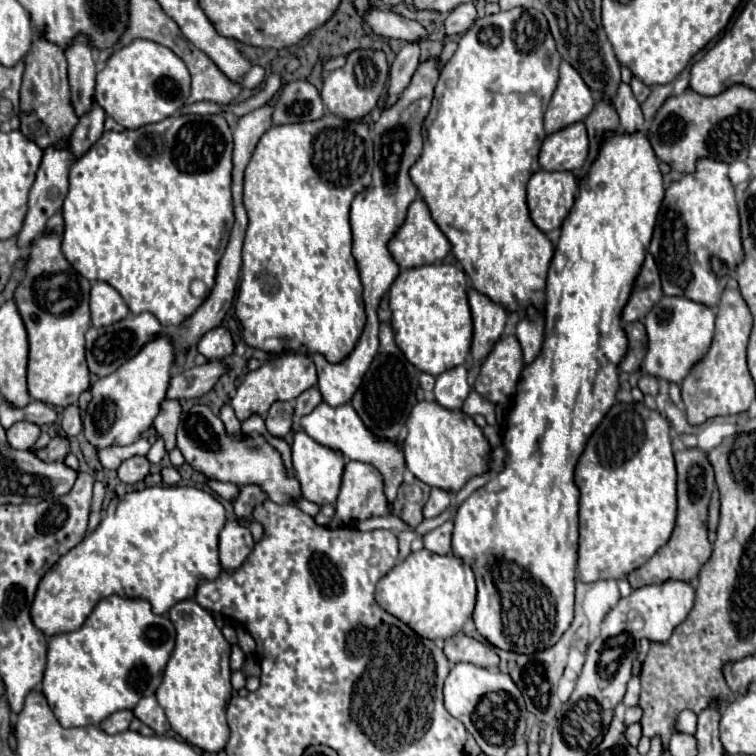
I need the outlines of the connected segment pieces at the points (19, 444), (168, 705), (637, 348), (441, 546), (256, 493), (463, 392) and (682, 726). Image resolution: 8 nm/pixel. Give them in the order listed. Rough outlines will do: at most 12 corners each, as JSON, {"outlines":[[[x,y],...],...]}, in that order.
{"outlines":[[[16,422],[6,430],[8,444],[30,450],[40,436],[32,422]],[[194,600],[156,690],[172,730],[206,752],[230,736],[230,644]],[[642,322],[624,324],[628,354],[622,372],[640,368],[648,338]],[[444,522],[424,536],[424,548],[450,554],[452,522]],[[240,486],[236,518],[250,518],[266,494],[258,486]],[[466,366],[436,378],[436,402],[460,410],[470,392]],[[682,710],[676,718],[676,730],[696,732],[696,714]]]}

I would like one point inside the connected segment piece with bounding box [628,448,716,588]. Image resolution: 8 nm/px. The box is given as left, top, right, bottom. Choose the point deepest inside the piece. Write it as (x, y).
(681, 558)

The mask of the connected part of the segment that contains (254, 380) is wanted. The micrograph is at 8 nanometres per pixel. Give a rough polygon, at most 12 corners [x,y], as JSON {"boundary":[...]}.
{"boundary":[[308,354],[248,372],[230,400],[238,420],[264,416],[316,384]]}

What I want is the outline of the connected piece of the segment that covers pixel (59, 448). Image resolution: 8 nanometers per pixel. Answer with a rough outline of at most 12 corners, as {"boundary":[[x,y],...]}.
{"boundary":[[54,436],[38,450],[44,462],[60,462],[70,452],[68,438]]}

